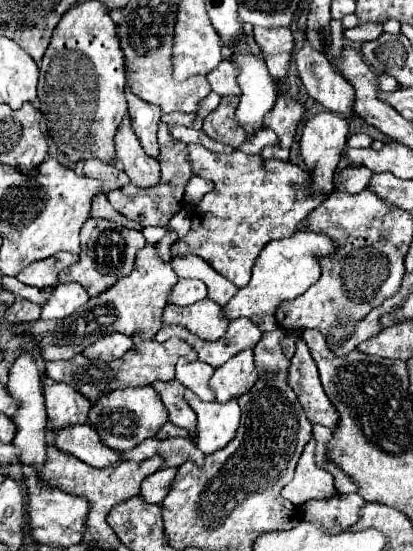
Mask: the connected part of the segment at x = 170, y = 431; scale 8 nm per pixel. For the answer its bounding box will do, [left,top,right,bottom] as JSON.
[156,422,188,438]

